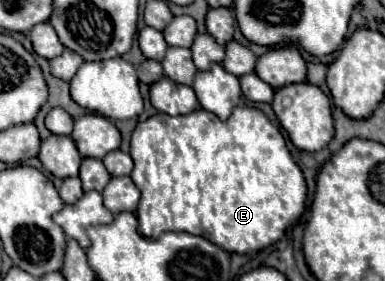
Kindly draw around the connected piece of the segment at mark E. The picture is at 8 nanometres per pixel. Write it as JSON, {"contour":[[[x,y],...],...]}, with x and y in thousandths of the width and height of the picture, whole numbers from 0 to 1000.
{"contour":[[[610,381],[600,416],[590,431],[574,431],[564,423],[553,402],[532,395],[532,388],[512,388],[501,402],[486,402],[486,409],[460,409],[460,416],[444,416],[444,409],[429,409],[429,402],[408,402],[397,416],[387,416],[382,431],[366,431],[356,438],[345,480],[340,480],[340,566],[351,580],[345,609],[340,609],[340,637],[345,651],[361,665],[366,680],[366,715],[361,715],[361,744],[356,744],[356,779],[361,779],[361,829],[387,843],[387,851],[413,851],[413,836],[434,829],[434,822],[481,822],[481,829],[496,829],[496,836],[517,836],[548,865],[558,865],[564,879],[574,879],[579,893],[590,900],[621,900],[621,907],[636,907],[636,900],[668,900],[709,865],[719,865],[740,815],[751,801],[761,801],[787,744],[792,744],[792,694],[797,694],[797,658],[792,658],[792,637],[787,637],[787,616],[782,601],[771,594],[771,580],[761,573],[756,544],[745,537],[740,523],[740,495],[730,480],[730,466],[662,381]]]}

